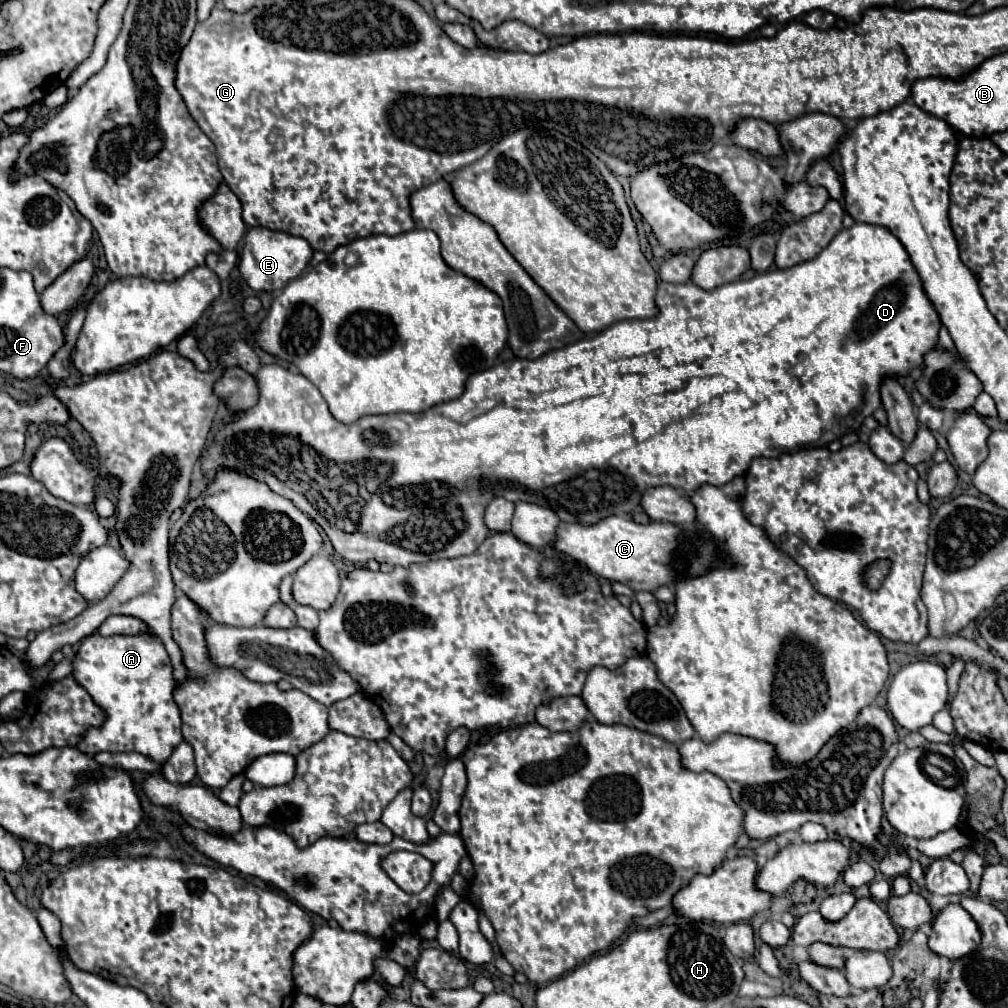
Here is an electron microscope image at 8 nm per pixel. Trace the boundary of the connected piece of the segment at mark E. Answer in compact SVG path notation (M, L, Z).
M250 227L240 251L240 273L254 291L276 291L282 289L290 279L296 279L310 265L312 253L312 247L302 237L270 231L264 227Z

